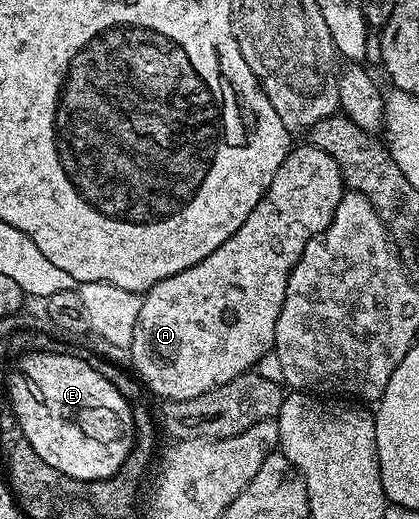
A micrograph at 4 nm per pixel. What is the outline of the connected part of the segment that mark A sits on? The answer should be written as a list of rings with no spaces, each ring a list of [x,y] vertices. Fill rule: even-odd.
[[[303,143],[286,155],[282,167],[274,171],[270,187],[258,199],[258,207],[246,215],[246,223],[222,243],[206,259],[194,263],[170,279],[162,279],[142,296],[142,311],[138,311],[138,323],[134,323],[134,339],[130,346],[135,376],[149,394],[157,393],[164,401],[194,399],[194,395],[206,395],[230,379],[255,370],[256,364],[267,353],[273,352],[276,343],[278,315],[286,297],[290,271],[295,267],[306,243],[314,239],[334,219],[334,211],[346,192],[344,177],[338,163],[317,145]]]

